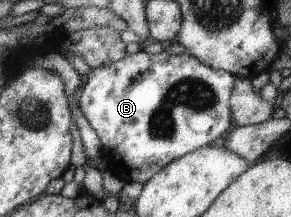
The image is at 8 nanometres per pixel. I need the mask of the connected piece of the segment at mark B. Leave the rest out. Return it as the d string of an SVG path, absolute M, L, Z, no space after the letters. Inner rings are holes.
M140 49L115 64L92 69L84 81L79 99L81 111L101 140L104 154L108 157L107 170L115 172L126 183L141 182L144 185L167 164L213 144L236 126L231 98L237 76L207 66L191 53L174 55L162 51L151 54Z

